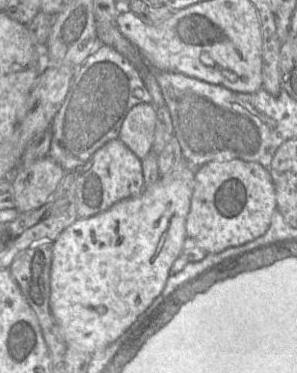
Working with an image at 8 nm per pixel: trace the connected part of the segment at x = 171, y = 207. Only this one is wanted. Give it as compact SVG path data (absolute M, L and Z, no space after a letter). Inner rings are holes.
M181 161L170 173L161 176L151 186L144 187L139 195L123 199L115 203L108 210L89 218L78 218L55 240L50 273L50 308L66 345L73 346L90 354L105 348L123 334L138 315L144 312L152 301L161 294L170 275L173 263L182 254L187 237L186 220L195 184L195 172L195 167L191 166L187 161Z

